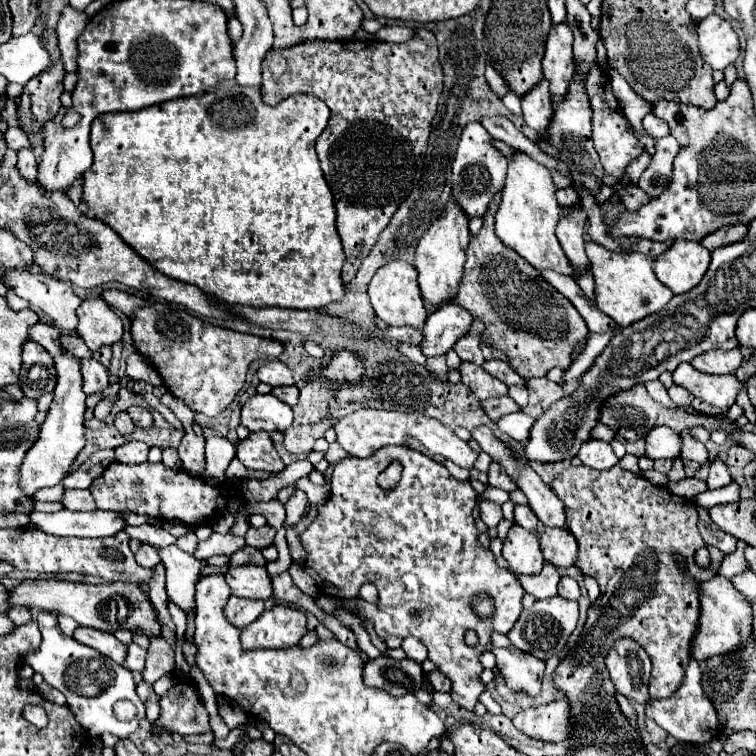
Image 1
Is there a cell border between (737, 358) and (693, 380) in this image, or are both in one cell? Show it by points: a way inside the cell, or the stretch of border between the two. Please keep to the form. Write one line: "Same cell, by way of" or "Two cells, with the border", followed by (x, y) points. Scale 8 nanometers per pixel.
Two cells, with the border (690, 363), (692, 364), (692, 366), (694, 366), (696, 370), (699, 370), (700, 372), (705, 372), (706, 374), (735, 374)

